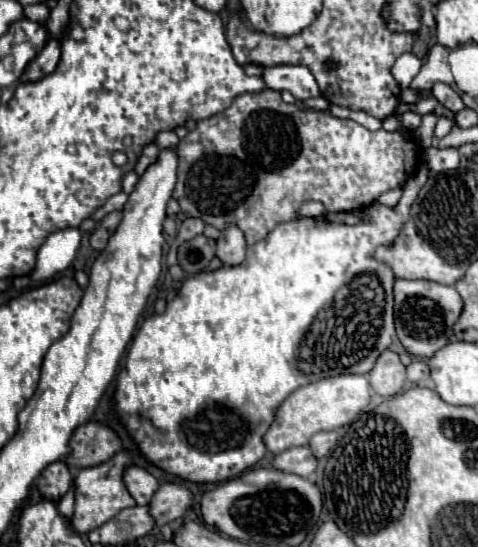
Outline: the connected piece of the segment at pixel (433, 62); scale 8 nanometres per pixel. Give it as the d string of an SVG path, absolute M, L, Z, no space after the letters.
M436 44L434 48L430 48L428 62L422 64L420 74L412 80L410 86L416 86L416 90L420 94L424 94L424 96L432 94L432 86L436 82L444 82L444 84L448 84L450 88L456 90L456 84L454 84L454 78L452 78L452 72L450 72L446 56L448 56L448 48L446 46Z

